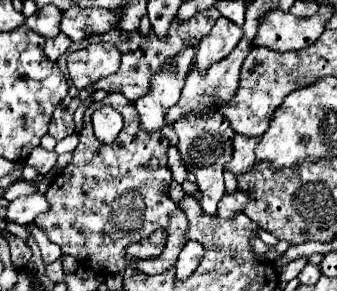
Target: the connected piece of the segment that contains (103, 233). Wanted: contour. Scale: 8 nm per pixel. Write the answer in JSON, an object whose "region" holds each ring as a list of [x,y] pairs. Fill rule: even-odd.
{"region":[[[108,93],[106,99],[94,101],[84,113],[84,127],[72,163],[54,177],[46,193],[50,209],[36,217],[36,227],[42,229],[64,255],[72,255],[80,265],[108,275],[124,271],[128,263],[124,261],[124,249],[128,243],[150,237],[156,229],[164,227],[168,229],[168,249],[154,261],[138,261],[136,267],[152,275],[172,269],[182,249],[180,237],[184,237],[188,221],[168,197],[168,185],[172,183],[172,173],[166,165],[168,145],[168,139],[160,131],[148,133],[140,127],[136,109],[124,95]],[[102,105],[118,109],[124,117],[120,137],[112,145],[102,145],[92,133],[90,117]]]}

